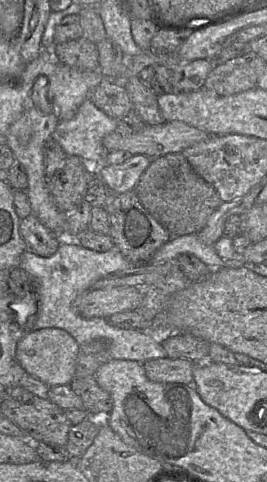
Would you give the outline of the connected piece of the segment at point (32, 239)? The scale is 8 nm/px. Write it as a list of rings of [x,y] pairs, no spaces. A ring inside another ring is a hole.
[[[33,214],[21,219],[19,230],[27,249],[38,256],[50,257],[60,245],[60,237],[46,228]]]

